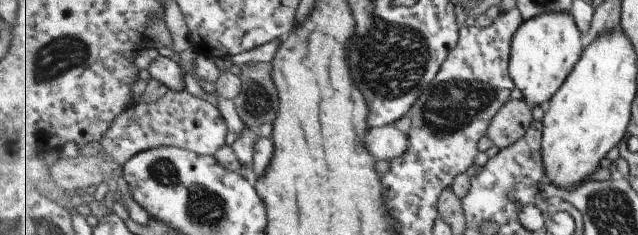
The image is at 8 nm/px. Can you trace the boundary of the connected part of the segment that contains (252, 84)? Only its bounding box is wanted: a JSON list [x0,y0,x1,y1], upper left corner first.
[235,63,279,128]

